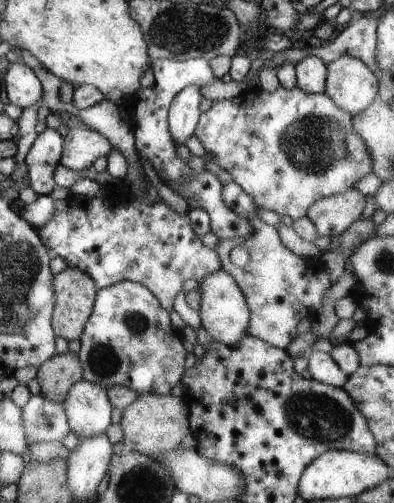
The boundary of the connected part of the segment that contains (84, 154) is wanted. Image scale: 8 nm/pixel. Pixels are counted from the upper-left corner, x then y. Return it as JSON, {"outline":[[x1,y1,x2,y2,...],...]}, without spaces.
{"outline":[[51,114,46,119,50,128,64,126,67,132,64,135,64,147,60,156,60,165,64,165,72,171,88,169,98,157,106,155,114,145,102,135,98,129,82,127,81,129,68,129,57,114]]}

